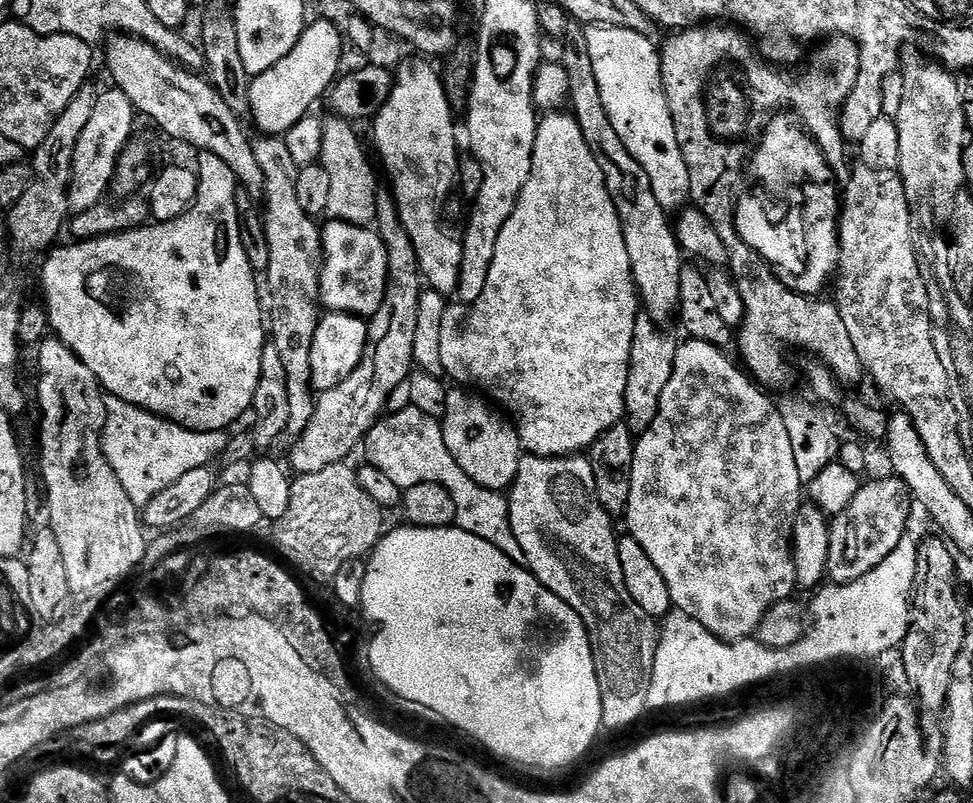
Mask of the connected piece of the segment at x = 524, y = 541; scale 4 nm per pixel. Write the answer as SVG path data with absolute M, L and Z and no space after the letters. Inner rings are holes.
M584 454L521 455L518 472L506 495L510 526L514 530L514 538L518 538L518 546L522 546L523 563L529 572L536 575L538 582L546 586L546 590L558 594L566 606L573 608L586 626L602 694L603 727L630 727L648 708L658 624L646 614L646 610L642 610L642 606L638 606L638 602L634 602L634 598L630 598L630 590L626 590L622 562L618 562L618 531L612 525L613 517L598 502L592 464Z

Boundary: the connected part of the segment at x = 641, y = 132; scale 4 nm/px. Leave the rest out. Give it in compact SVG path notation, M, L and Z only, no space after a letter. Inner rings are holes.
M601 24L591 25L585 31L584 37L590 50L590 62L594 62L594 78L598 78L602 106L606 106L606 114L610 114L610 123L614 125L618 138L622 138L626 150L630 150L642 170L646 170L650 178L650 190L654 190L654 198L658 198L660 205L669 210L685 207L690 200L690 174L686 170L686 158L682 158L682 150L678 146L678 134L674 134L674 118L670 118L670 106L666 102L662 86L657 45L652 45L653 41L649 37L629 28L607 28Z

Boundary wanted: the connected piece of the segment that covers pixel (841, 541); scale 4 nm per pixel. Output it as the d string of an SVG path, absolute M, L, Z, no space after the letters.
M888 474L885 480L861 483L858 494L838 513L828 529L829 550L826 576L831 583L849 584L874 570L902 542L909 531L908 511L914 508L907 485Z

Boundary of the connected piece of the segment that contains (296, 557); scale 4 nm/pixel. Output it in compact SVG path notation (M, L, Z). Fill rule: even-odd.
M341 462L314 474L297 475L292 480L290 506L274 522L272 536L277 546L312 576L331 578L342 562L367 557L386 532L381 506L359 485L357 469L348 466Z

